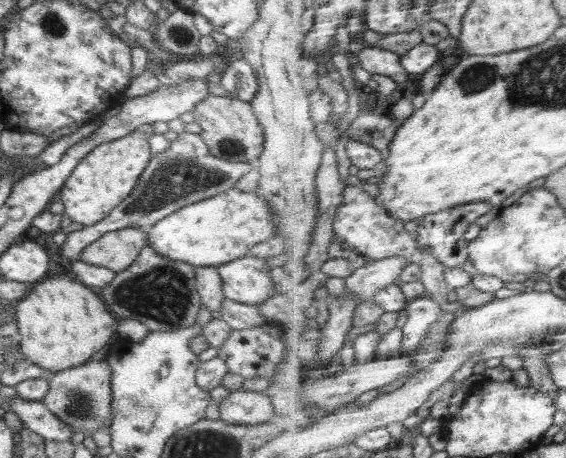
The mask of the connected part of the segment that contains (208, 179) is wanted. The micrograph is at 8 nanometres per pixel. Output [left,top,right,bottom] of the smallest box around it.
[59,130,255,261]

